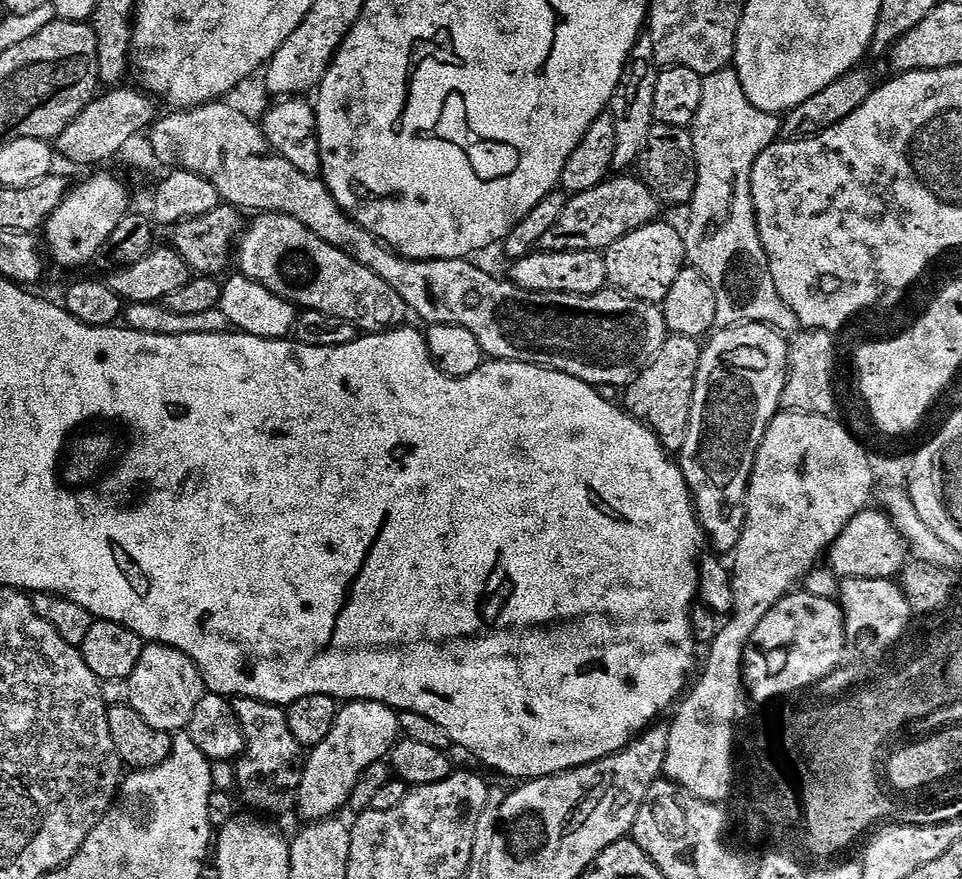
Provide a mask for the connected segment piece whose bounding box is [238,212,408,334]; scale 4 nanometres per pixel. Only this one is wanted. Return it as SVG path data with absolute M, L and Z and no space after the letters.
M261 212L256 220L244 228L238 240L238 252L240 248L239 275L257 280L266 290L278 294L284 300L296 305L297 309L316 309L328 316L343 318L354 325L359 331L371 334L374 332L389 331L395 327L401 327L408 316L408 311L402 298L396 290L378 274L350 258L342 250L330 246L330 242L322 242L314 230L302 226L298 218L290 218L286 214L277 212Z

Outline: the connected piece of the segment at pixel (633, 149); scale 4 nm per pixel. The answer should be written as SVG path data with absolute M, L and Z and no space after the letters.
M646 40L639 41L632 49L628 67L625 69L619 86L615 88L614 98L611 100L608 112L613 118L614 130L616 132L616 144L612 168L617 171L625 171L630 165L635 165L643 150L643 146L651 130L654 104L654 88L657 86L659 71L653 60L653 48Z

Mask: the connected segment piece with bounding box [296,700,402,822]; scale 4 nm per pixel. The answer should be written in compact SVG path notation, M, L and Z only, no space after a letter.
M354 700L345 703L337 711L336 720L330 732L326 734L325 740L313 747L304 761L304 773L296 799L296 808L305 816L303 819L315 822L335 817L339 813L336 811L347 805L350 794L358 783L358 778L362 778L362 770L366 770L366 766L374 766L374 762L384 760L401 736L400 717L395 708L373 700Z

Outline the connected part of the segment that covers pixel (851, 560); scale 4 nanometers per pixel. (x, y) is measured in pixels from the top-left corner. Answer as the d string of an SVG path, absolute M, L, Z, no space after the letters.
M869 506L859 512L831 545L826 553L826 564L839 578L868 578L891 580L899 577L906 563L906 545L887 512Z

